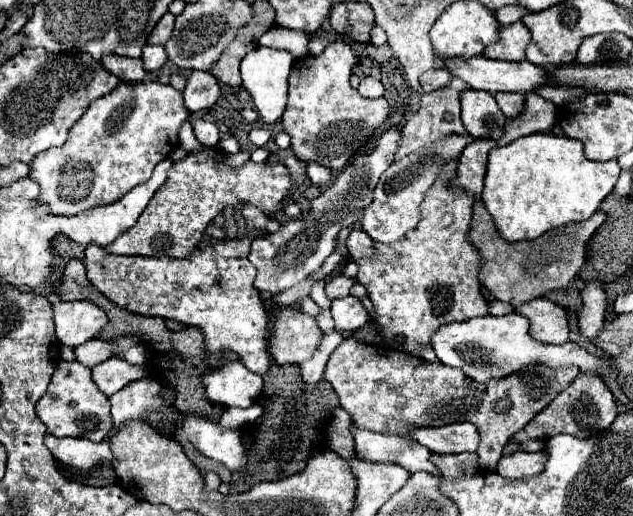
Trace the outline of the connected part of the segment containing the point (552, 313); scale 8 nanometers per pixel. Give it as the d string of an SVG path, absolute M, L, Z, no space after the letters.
M535 299L517 309L531 321L531 335L543 343L561 345L569 339L567 309L547 299Z

